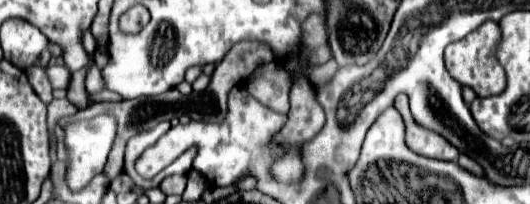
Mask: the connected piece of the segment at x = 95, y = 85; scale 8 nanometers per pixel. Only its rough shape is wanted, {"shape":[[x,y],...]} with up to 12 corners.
{"shape":[[93,65],[87,73],[87,93],[105,89],[101,71]]}

